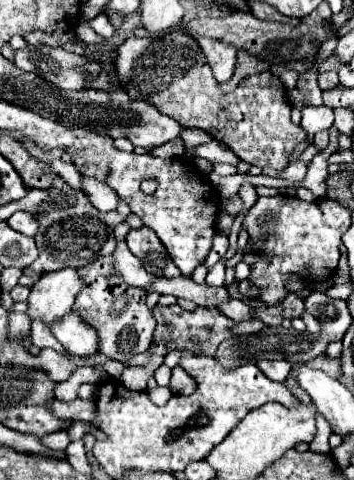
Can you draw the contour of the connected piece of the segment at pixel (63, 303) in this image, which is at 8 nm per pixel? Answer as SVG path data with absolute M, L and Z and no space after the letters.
M64 268L44 274L32 286L26 314L32 320L42 320L46 326L62 320L72 310L80 286L82 284L76 268Z

